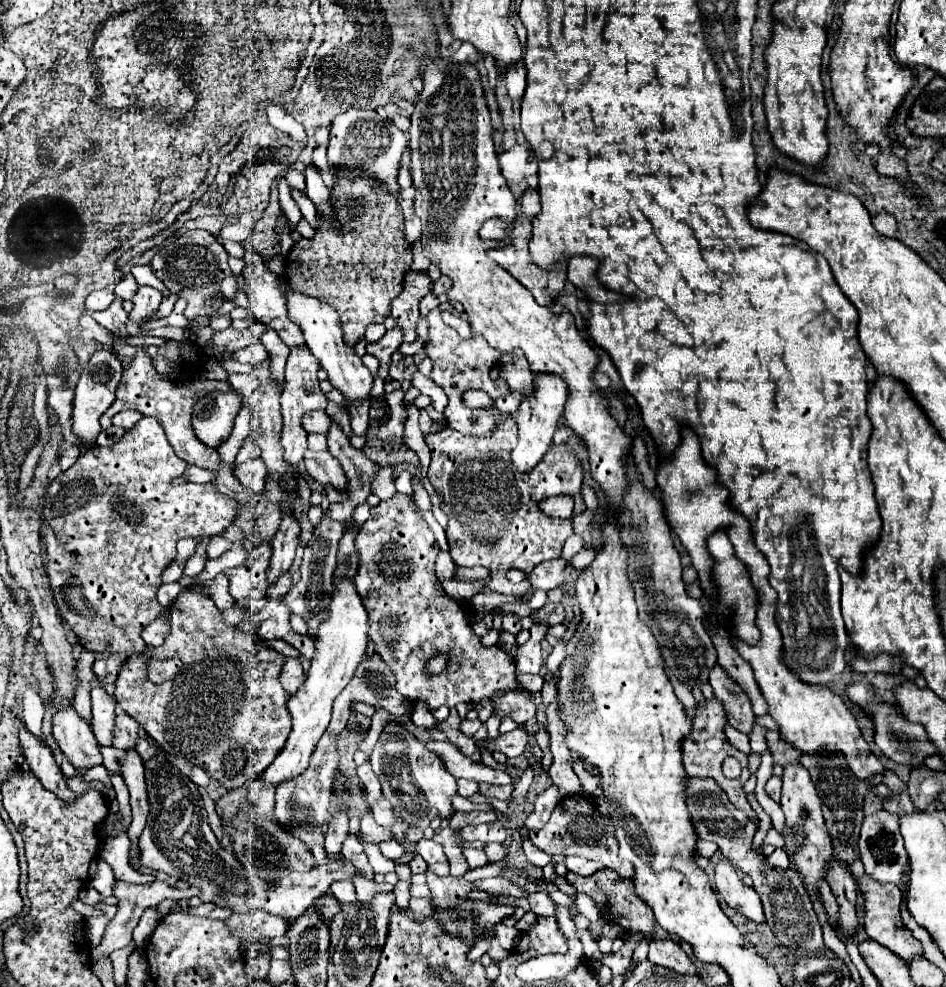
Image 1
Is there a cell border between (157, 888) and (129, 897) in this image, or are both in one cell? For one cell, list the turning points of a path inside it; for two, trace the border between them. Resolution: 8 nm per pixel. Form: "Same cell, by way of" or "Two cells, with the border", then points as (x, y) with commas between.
Same cell, by way of (143, 893)

